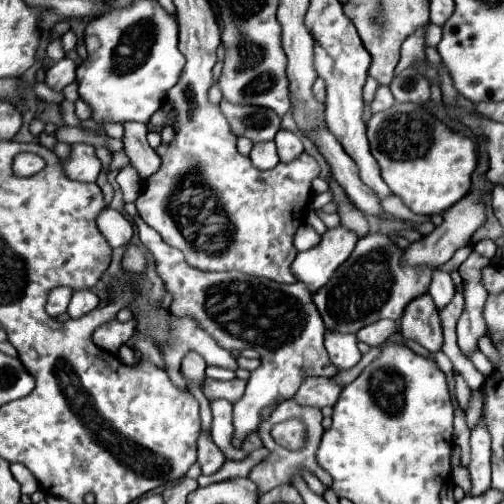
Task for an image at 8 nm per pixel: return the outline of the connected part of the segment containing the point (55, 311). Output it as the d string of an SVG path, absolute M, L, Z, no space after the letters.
M61 286L61 288L53 288L47 296L47 304L45 304L45 310L49 316L57 318L59 314L67 312L67 306L69 306L69 300L73 296L73 290L67 288L67 286Z

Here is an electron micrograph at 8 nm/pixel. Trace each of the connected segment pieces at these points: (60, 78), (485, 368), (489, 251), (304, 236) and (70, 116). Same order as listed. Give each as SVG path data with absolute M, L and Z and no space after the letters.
M63 58L45 74L45 84L49 84L55 90L63 90L67 84L75 80L75 70L77 64L71 58Z
M475 352L473 356L471 356L471 362L475 364L475 368L479 370L479 372L483 372L483 374L489 374L489 372L493 372L493 366L491 366L491 362L481 354L481 352Z
M485 238L485 240L481 240L481 242L475 244L475 252L479 252L479 254L485 256L485 258L493 258L493 256L495 256L495 250L497 250L497 246L495 246L495 242L489 240L489 238Z
M303 224L295 234L295 248L297 250L309 250L309 248L317 246L319 240L321 240L321 236L309 224Z
M63 100L63 102L59 104L59 108L61 108L61 112L63 112L63 120L65 120L69 126L79 126L79 124L81 124L81 120L75 116L75 106L73 106L73 102Z

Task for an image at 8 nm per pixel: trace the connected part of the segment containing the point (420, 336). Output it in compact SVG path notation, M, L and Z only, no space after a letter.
M429 294L413 298L403 312L401 318L401 330L403 338L413 340L427 348L429 352L437 352L443 346L443 330L441 330L441 320L437 314L437 308L431 300Z

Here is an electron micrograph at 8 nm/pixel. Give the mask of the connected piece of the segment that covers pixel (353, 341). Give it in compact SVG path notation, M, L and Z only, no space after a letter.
M325 332L325 350L329 352L331 362L339 370L349 370L361 360L361 352L357 348L357 336L355 334L337 334L337 332Z

